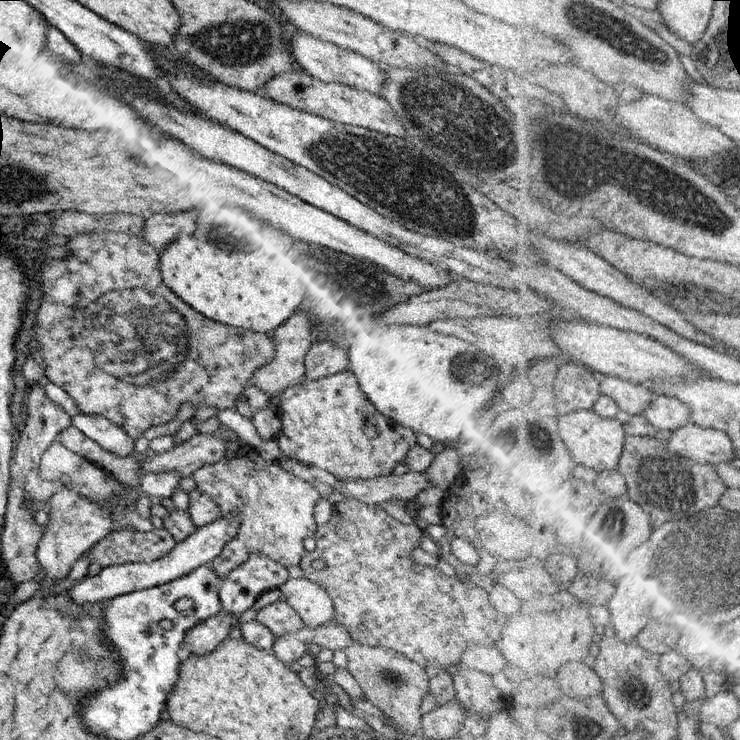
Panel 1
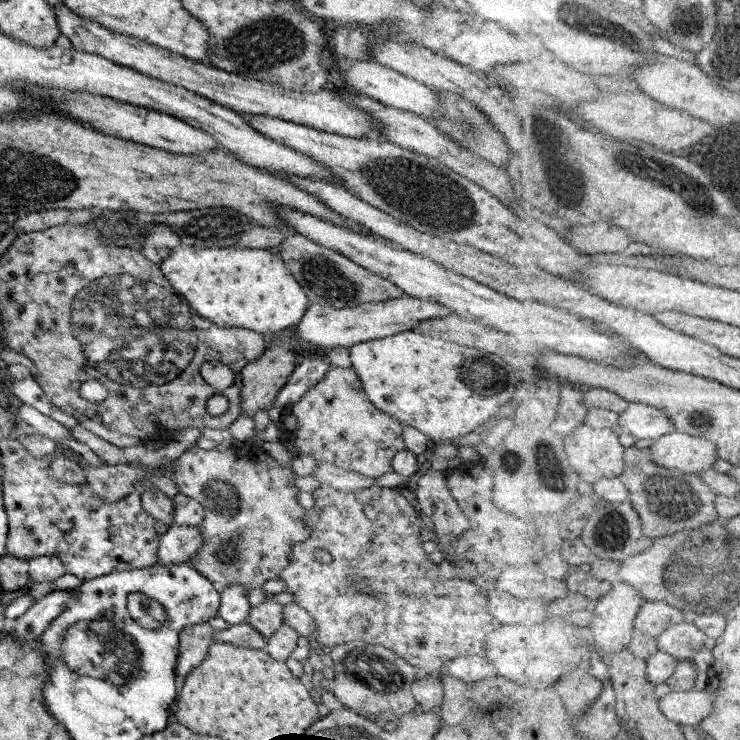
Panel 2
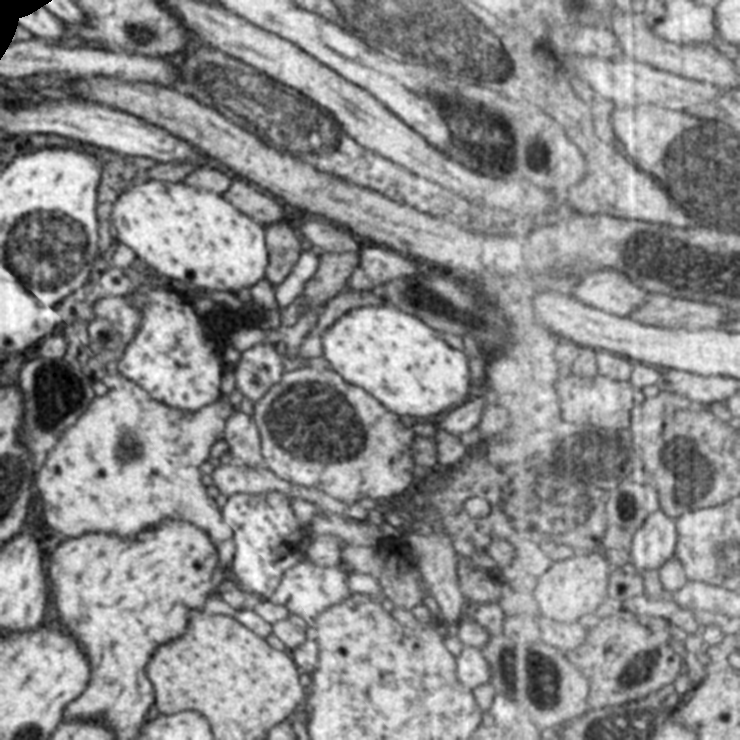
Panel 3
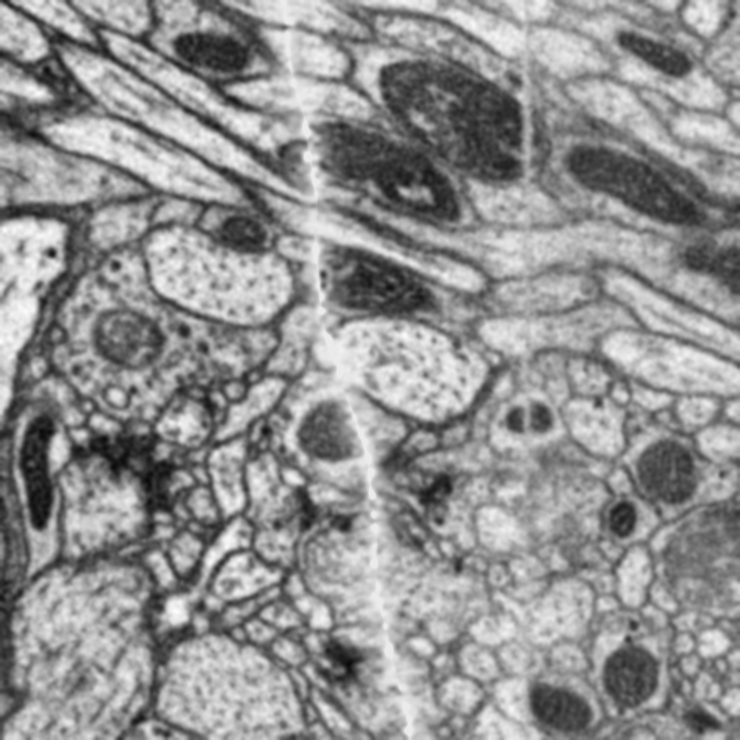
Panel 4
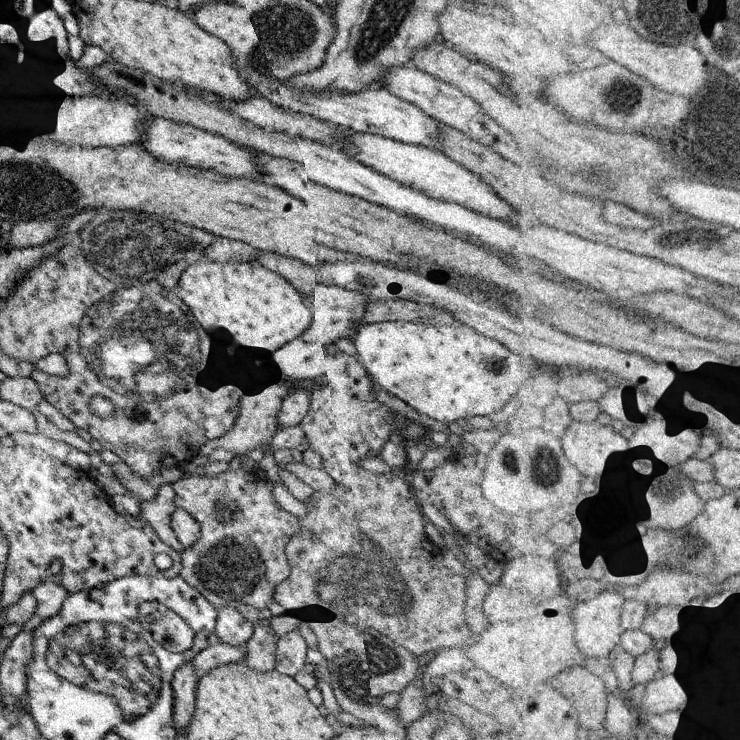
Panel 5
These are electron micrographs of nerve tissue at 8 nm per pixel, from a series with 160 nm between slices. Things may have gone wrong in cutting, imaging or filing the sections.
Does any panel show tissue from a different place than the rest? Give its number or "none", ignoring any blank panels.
none

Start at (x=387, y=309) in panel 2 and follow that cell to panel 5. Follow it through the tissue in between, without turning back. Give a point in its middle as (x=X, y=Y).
(x=326, y=313)

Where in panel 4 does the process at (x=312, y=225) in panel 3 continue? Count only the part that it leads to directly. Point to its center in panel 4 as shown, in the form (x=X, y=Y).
(x=292, y=249)

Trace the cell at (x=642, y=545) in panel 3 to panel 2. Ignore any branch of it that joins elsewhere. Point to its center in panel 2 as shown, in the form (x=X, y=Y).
(x=614, y=621)

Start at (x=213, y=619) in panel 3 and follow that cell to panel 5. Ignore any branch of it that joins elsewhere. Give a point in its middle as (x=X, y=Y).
(x=263, y=723)

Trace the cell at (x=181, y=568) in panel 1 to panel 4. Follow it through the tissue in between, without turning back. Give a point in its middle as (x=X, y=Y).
(x=224, y=465)

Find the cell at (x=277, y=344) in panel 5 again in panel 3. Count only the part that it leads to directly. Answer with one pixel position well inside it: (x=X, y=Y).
(x=187, y=234)

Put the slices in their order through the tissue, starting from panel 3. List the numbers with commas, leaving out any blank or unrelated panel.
3, 4, 1, 2, 5

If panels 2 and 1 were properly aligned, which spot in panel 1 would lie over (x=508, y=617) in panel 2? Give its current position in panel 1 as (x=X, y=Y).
(x=513, y=621)

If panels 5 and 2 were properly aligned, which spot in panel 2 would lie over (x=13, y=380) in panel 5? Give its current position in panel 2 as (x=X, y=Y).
(x=10, y=366)

